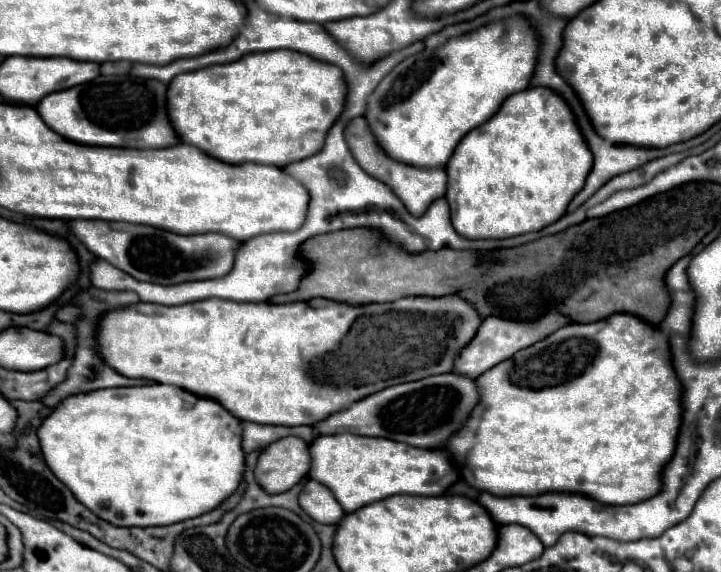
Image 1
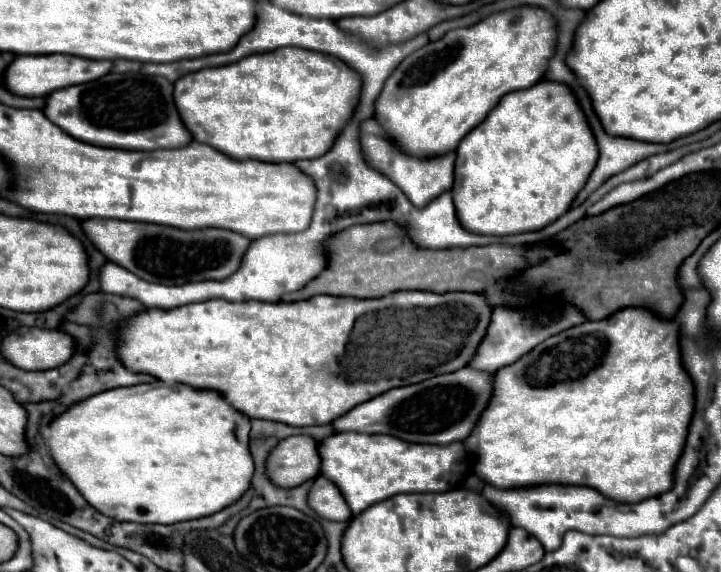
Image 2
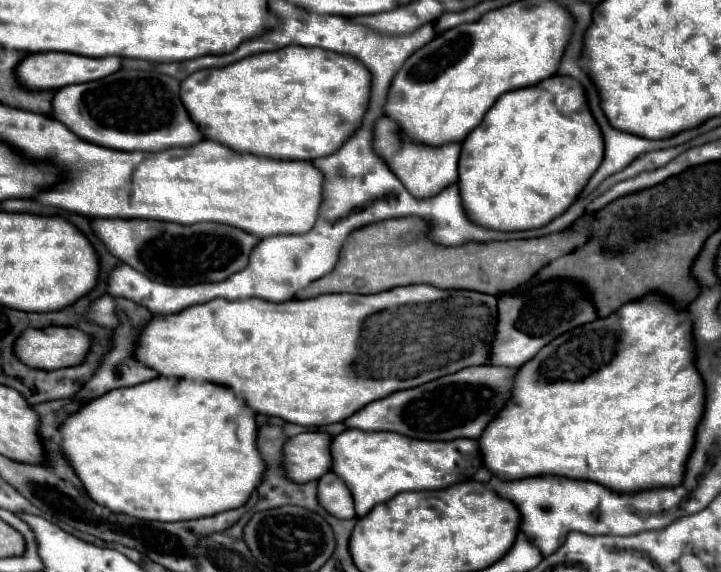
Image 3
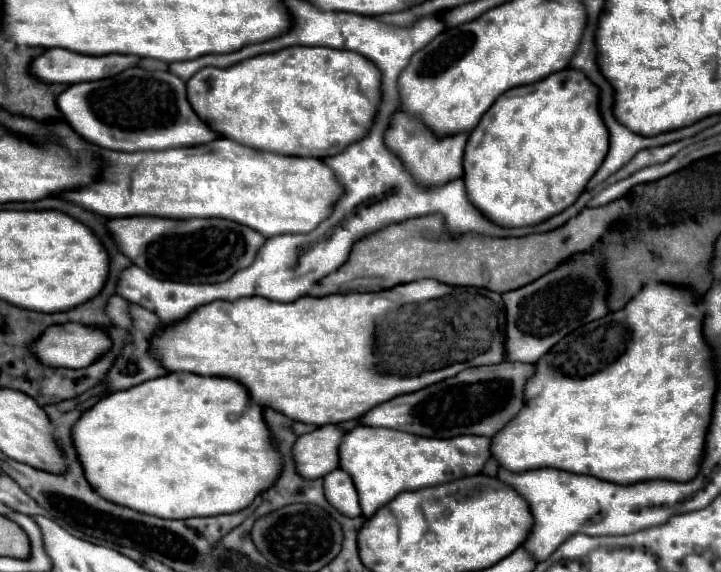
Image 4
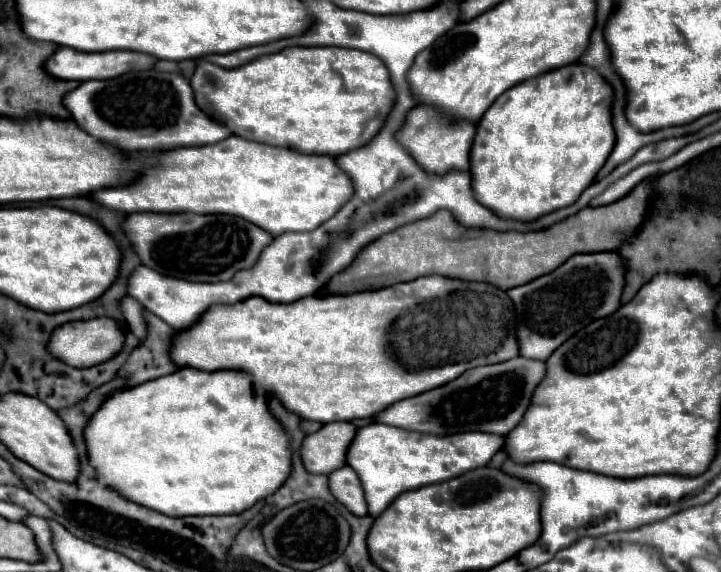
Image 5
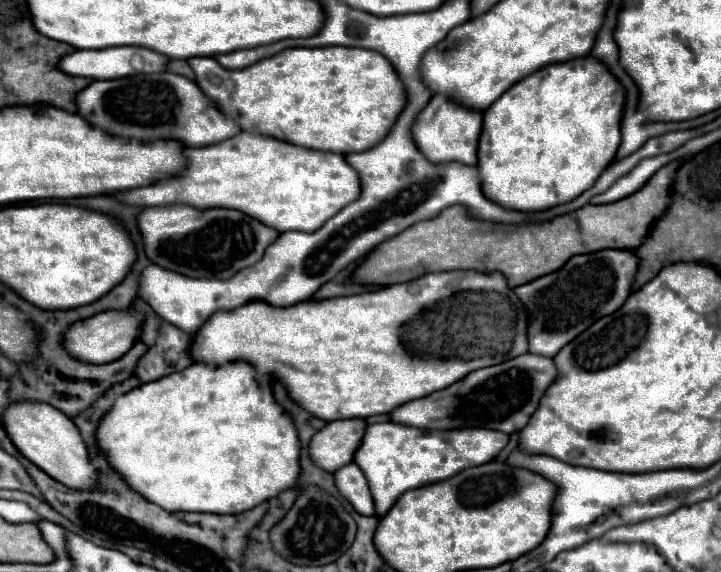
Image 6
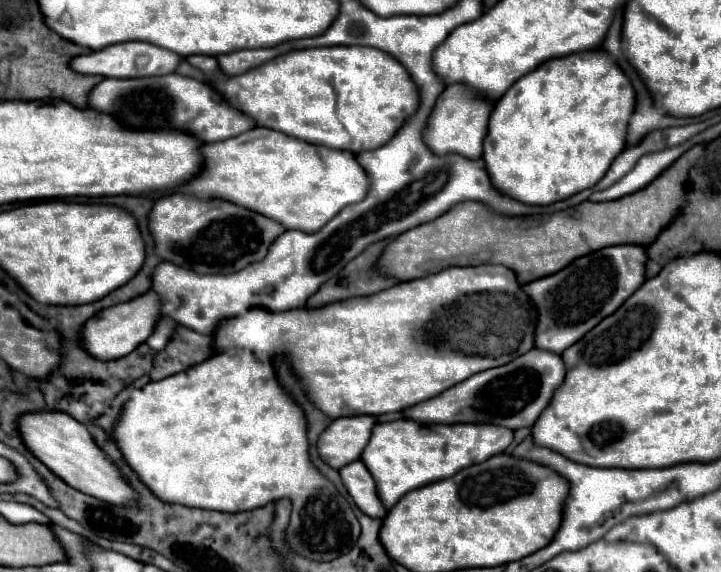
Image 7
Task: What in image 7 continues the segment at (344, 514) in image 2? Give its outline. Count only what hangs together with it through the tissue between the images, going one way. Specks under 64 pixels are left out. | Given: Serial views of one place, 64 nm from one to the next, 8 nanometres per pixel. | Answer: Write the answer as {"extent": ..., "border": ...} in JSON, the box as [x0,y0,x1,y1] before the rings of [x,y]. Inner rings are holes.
{"extent":[340,460,388,520],"border":[[[356,460],[348,466],[344,466],[340,470],[340,476],[342,476],[346,490],[350,492],[350,496],[358,504],[358,508],[364,510],[364,514],[368,514],[372,518],[380,518],[380,520],[388,514],[388,510],[384,508],[384,504],[376,492],[376,482],[362,460]]]}

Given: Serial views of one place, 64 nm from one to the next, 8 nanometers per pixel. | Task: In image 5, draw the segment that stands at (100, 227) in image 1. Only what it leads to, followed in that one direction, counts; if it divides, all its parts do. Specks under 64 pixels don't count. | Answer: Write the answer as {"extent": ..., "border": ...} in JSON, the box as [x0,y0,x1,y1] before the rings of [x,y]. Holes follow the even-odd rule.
{"extent":[124,212,274,282],"border":[[[136,212],[126,218],[124,230],[142,258],[142,264],[160,270],[160,274],[172,274],[192,282],[230,280],[238,270],[254,266],[264,246],[274,238],[256,224],[230,214]]]}

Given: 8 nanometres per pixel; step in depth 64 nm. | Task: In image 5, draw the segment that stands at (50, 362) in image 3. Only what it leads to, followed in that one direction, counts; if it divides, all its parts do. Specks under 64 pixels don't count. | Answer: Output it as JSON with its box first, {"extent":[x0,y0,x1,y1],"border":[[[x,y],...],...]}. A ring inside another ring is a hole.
{"extent":[52,318,124,368],"border":[[[92,318],[82,322],[68,322],[54,330],[52,334],[52,352],[60,354],[70,366],[84,368],[84,366],[96,366],[100,362],[106,362],[108,358],[114,358],[124,346],[124,330],[114,318]]]}

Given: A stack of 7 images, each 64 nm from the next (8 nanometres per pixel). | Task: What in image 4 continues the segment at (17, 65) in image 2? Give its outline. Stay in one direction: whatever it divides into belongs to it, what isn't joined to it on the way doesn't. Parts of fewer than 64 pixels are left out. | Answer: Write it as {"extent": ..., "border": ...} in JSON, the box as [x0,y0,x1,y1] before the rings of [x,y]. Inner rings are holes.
{"extent":[30,50,138,84],"border":[[[46,50],[32,62],[30,70],[36,78],[48,84],[78,84],[110,78],[130,66],[138,66],[138,62],[138,56],[126,54],[104,54],[100,58],[92,58],[88,54],[72,54],[72,50]]]}

